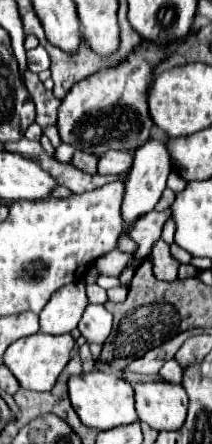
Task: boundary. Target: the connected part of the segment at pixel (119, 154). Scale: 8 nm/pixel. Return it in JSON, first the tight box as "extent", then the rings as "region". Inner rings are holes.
{"extent":[99,151,133,175],"region":[[[107,151],[99,157],[99,175],[121,175],[133,167],[133,155],[129,151]]]}

